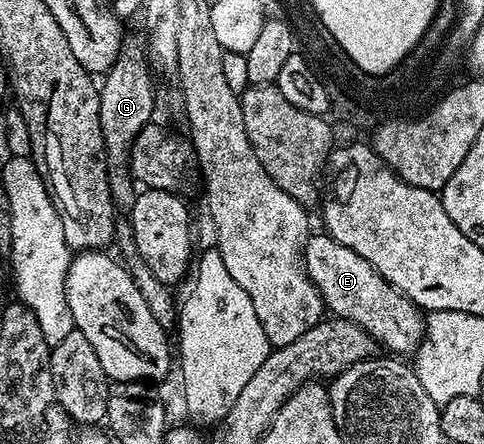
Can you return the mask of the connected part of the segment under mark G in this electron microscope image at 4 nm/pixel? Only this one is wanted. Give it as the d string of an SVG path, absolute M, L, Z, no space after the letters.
M124 44L113 67L107 70L99 85L99 118L103 142L107 148L107 164L110 166L107 170L109 187L111 198L119 207L130 206L137 196L137 185L128 168L131 144L146 125L152 124L154 117L151 116L155 113L155 89L151 86L148 58L144 46L139 45Z

